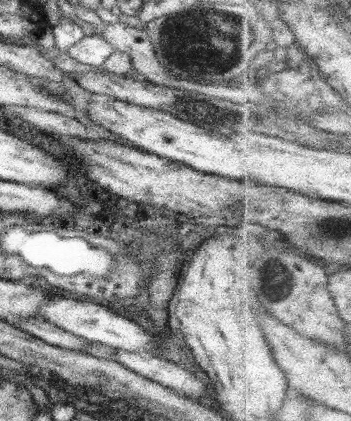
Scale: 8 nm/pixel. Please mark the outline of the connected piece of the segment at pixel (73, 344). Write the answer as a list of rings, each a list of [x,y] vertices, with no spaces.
[[[42,317],[20,319],[17,327],[48,344],[63,349],[86,352],[86,348],[90,344],[89,340],[84,340],[80,336],[74,336],[74,334],[66,332],[63,328],[50,324],[50,322],[44,320]]]

